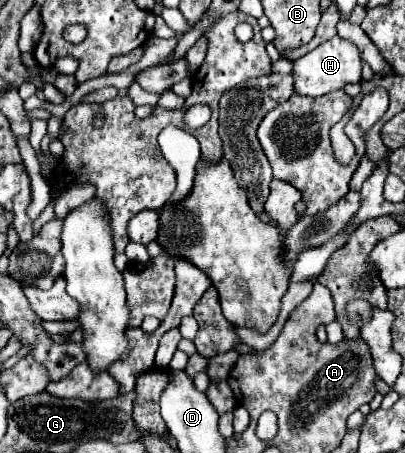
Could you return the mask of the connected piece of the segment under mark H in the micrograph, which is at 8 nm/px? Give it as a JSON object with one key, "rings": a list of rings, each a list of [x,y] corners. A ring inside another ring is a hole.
{"rings":[[[335,35],[333,39],[321,43],[317,49],[313,49],[311,53],[307,53],[295,61],[295,67],[293,67],[295,93],[319,97],[319,95],[325,95],[329,91],[343,89],[347,83],[361,83],[363,63],[365,61],[361,57],[361,51],[349,39]]]}

